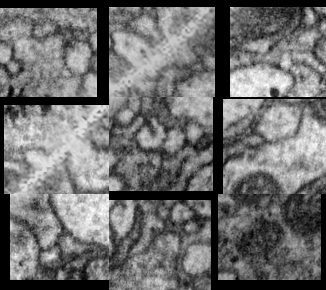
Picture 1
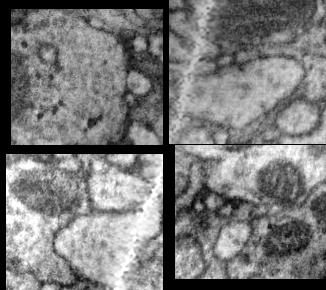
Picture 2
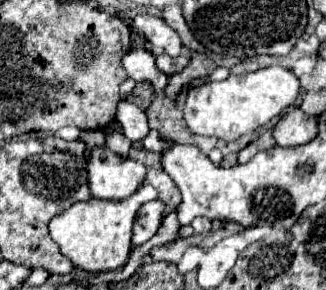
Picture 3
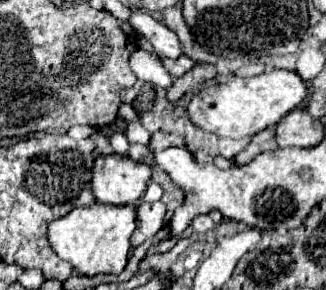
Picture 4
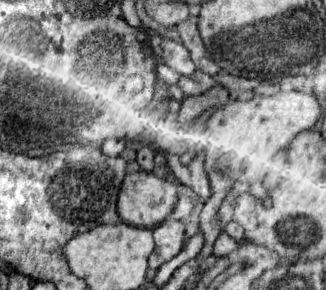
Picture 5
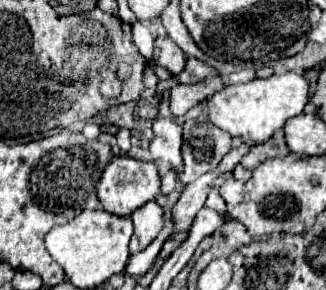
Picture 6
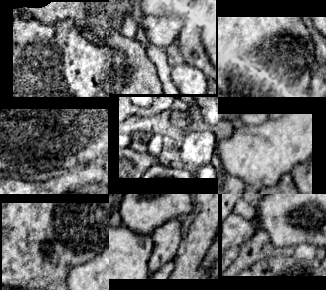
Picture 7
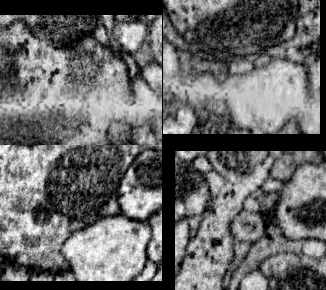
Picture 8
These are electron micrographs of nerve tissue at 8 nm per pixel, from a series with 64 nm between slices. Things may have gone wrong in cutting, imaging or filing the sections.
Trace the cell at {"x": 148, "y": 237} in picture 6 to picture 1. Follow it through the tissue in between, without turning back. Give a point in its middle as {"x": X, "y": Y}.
{"x": 122, "y": 217}

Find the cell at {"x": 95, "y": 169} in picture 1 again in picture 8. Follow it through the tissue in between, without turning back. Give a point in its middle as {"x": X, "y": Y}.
{"x": 157, "y": 178}

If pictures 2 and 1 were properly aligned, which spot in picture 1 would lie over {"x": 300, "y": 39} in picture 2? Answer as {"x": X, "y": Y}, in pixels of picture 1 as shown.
{"x": 292, "y": 48}

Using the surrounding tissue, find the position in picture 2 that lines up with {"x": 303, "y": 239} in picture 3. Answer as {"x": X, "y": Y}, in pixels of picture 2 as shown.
{"x": 317, "y": 219}

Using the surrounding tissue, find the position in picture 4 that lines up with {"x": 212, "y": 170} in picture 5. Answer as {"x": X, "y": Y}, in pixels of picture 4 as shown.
{"x": 188, "y": 150}

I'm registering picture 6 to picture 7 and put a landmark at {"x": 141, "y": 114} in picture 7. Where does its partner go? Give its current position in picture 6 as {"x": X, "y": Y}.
{"x": 111, "y": 105}

